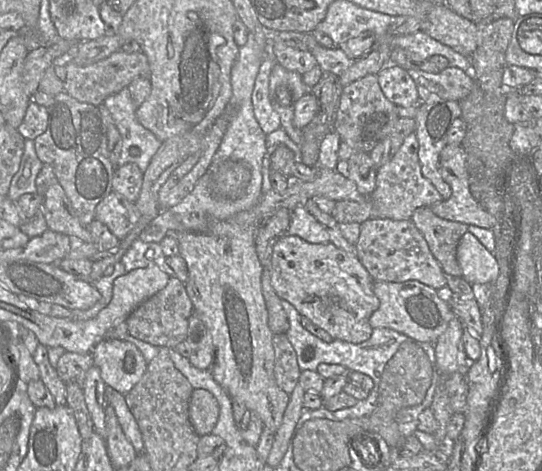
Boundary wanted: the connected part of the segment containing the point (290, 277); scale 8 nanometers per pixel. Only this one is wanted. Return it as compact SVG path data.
M284 234L273 247L271 257L271 285L280 299L286 300L316 326L327 331L334 339L362 343L371 337L370 316L379 307L373 292L371 275L355 254L348 253L331 242L313 244L294 235Z

